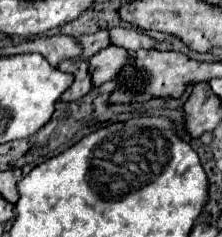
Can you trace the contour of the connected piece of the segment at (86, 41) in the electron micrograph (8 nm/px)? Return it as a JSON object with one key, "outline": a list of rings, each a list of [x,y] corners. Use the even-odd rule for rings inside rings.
{"outline":[[[99,30],[95,34],[89,34],[89,36],[81,36],[79,38],[81,46],[83,46],[83,60],[87,60],[89,56],[93,56],[95,52],[111,46],[111,38],[109,38],[109,30]]]}

